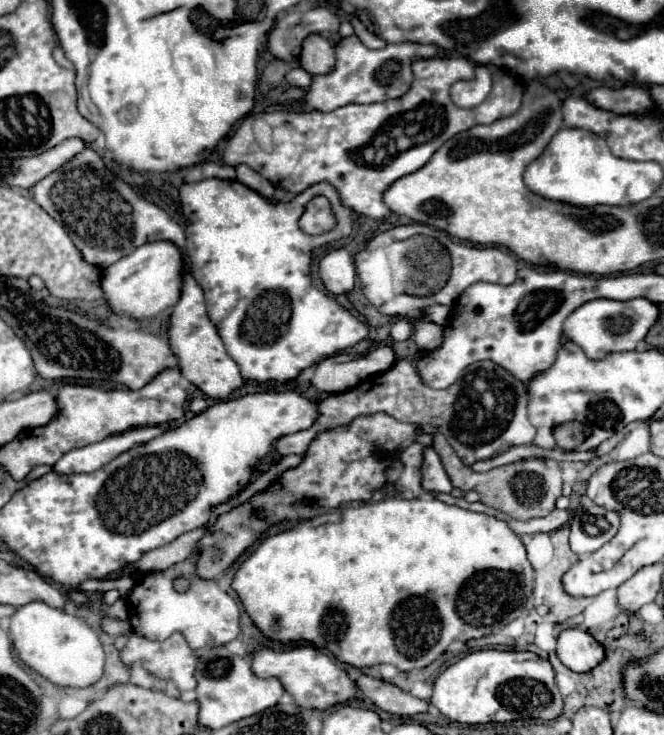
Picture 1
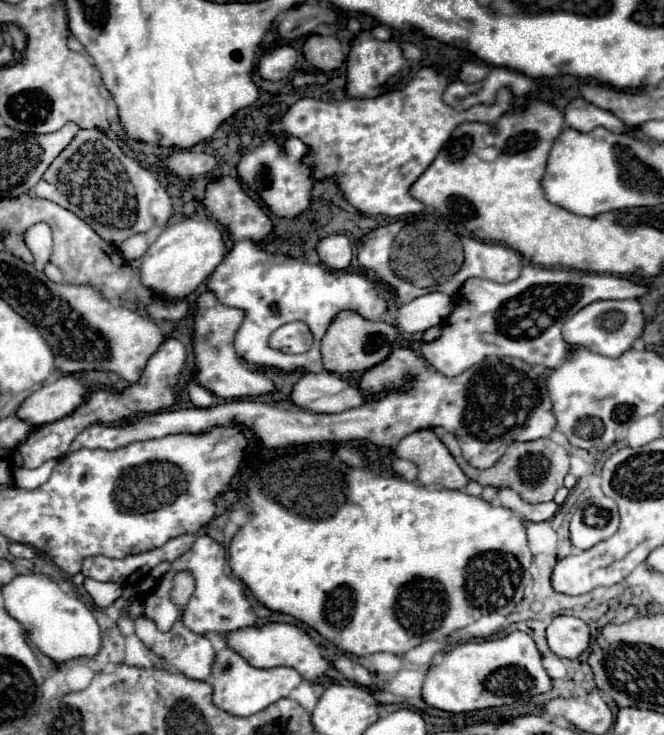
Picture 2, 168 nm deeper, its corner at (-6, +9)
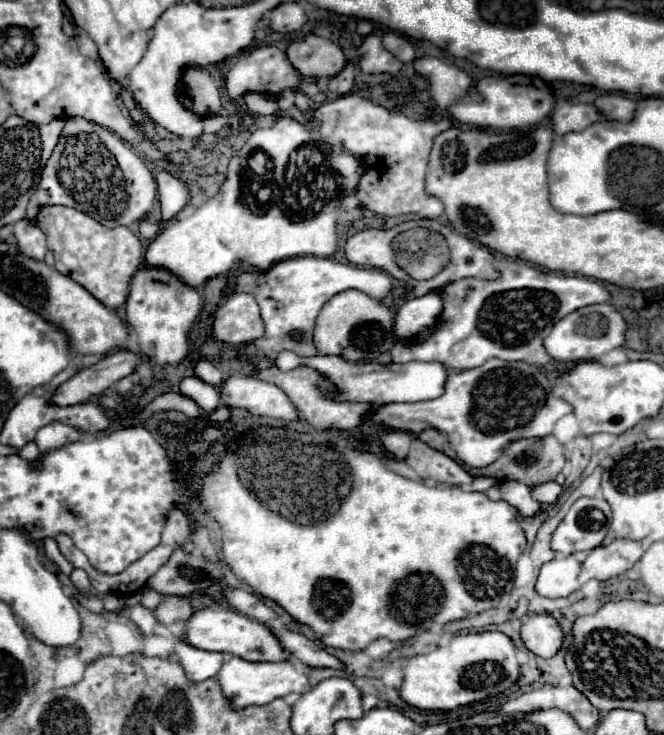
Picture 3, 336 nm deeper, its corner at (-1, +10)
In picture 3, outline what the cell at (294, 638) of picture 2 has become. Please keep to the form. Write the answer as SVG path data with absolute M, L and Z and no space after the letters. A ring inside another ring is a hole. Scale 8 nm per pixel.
M226 606L196 610L190 620L184 622L184 640L194 648L202 648L208 652L228 652L250 662L280 662L288 658L284 648L278 644L278 638L264 624L250 620L244 614Z

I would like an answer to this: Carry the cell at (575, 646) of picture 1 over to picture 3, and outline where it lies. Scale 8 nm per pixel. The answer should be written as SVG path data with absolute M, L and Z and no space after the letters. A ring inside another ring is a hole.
M528 614L522 620L520 636L530 652L542 658L554 656L562 646L562 630L550 614Z

